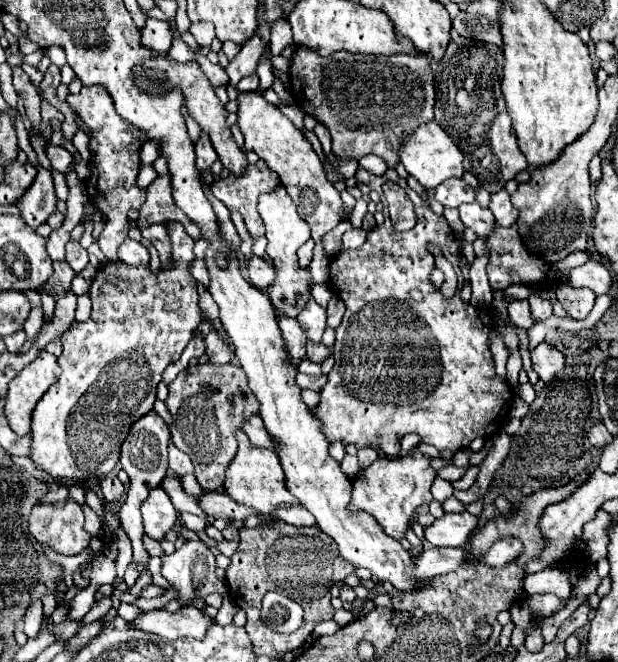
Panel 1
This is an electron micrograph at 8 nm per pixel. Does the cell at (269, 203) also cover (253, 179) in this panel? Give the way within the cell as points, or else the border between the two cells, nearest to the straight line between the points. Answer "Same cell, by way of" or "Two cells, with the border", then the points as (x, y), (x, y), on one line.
Two cells, with the border (265, 236), (265, 226), (257, 211), (258, 198), (262, 194), (272, 194), (281, 185)

